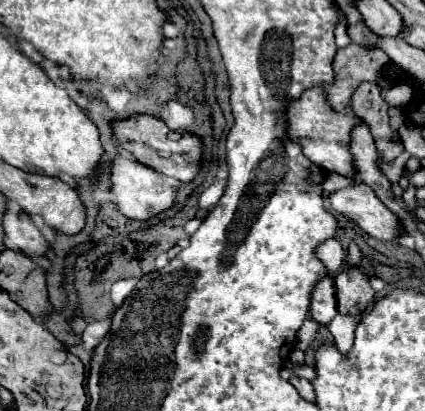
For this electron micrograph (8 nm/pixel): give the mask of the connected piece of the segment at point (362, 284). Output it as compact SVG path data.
M360 267L344 269L334 279L338 311L342 315L358 315L374 299L374 289L368 281L368 275Z

